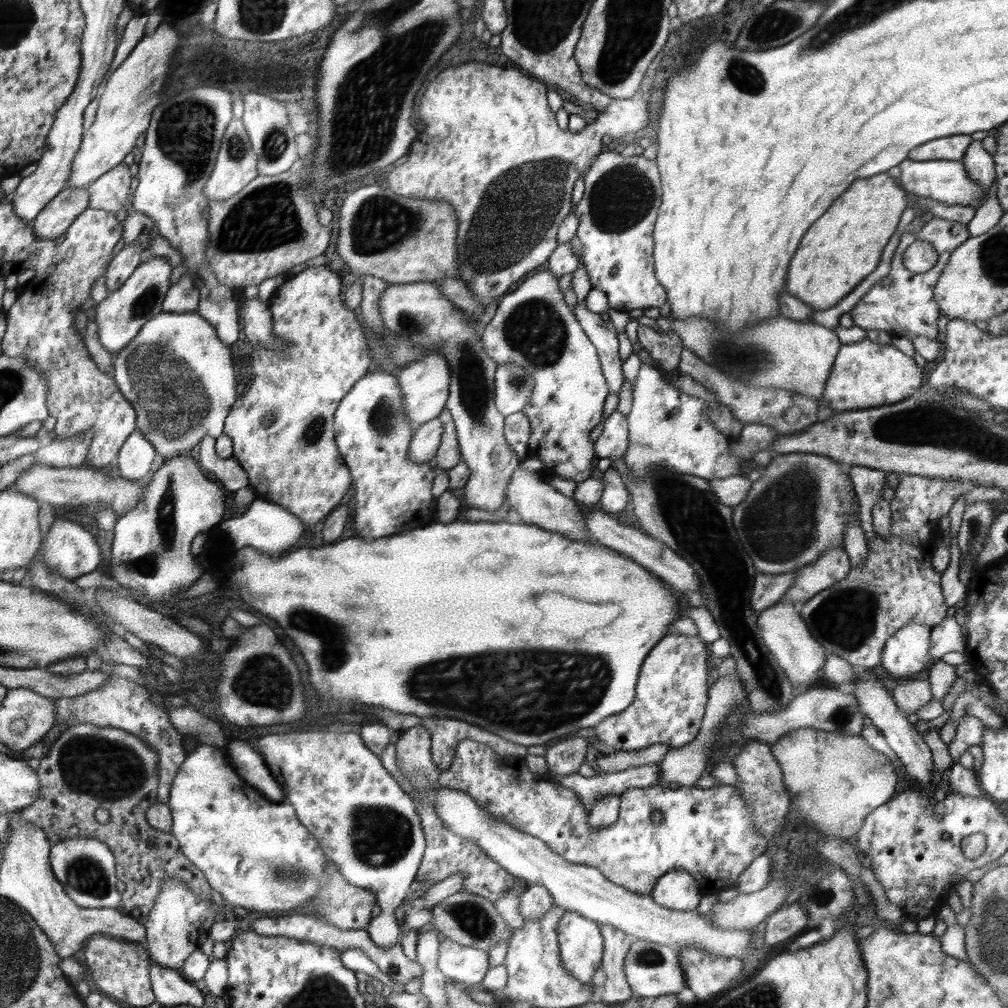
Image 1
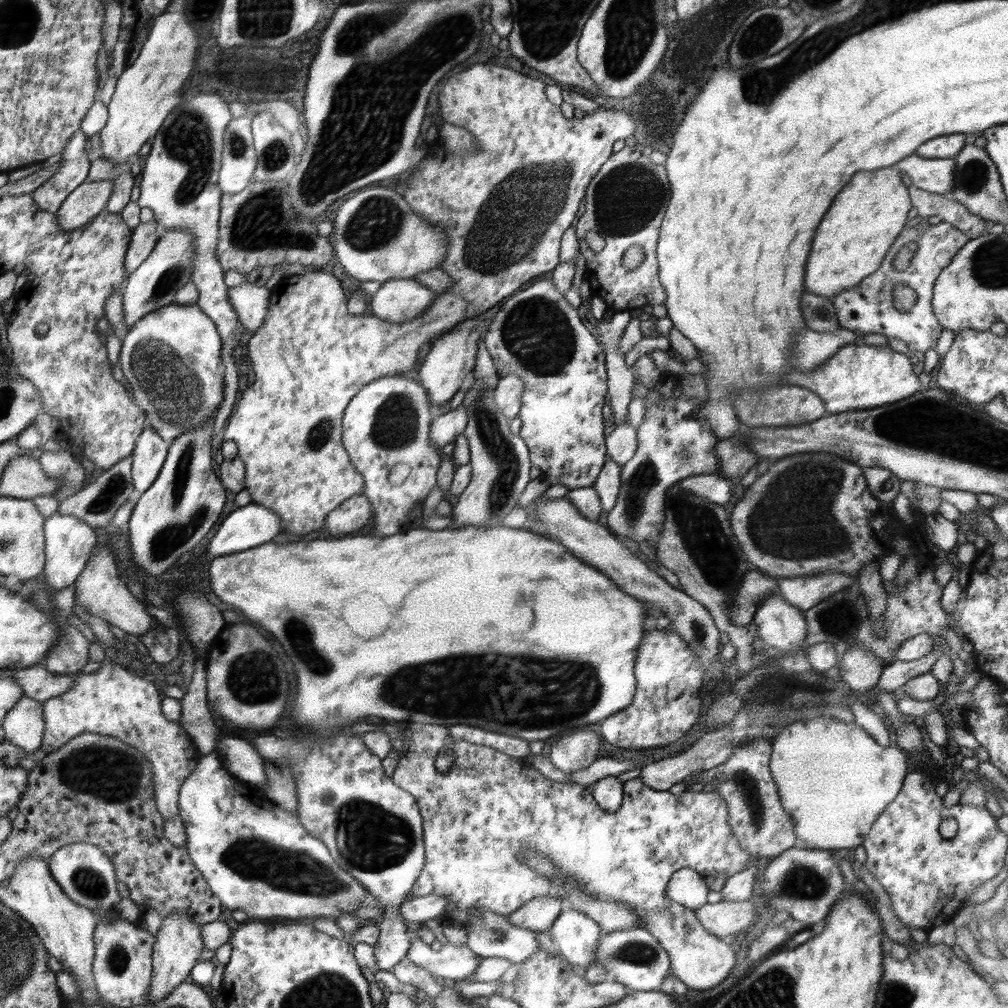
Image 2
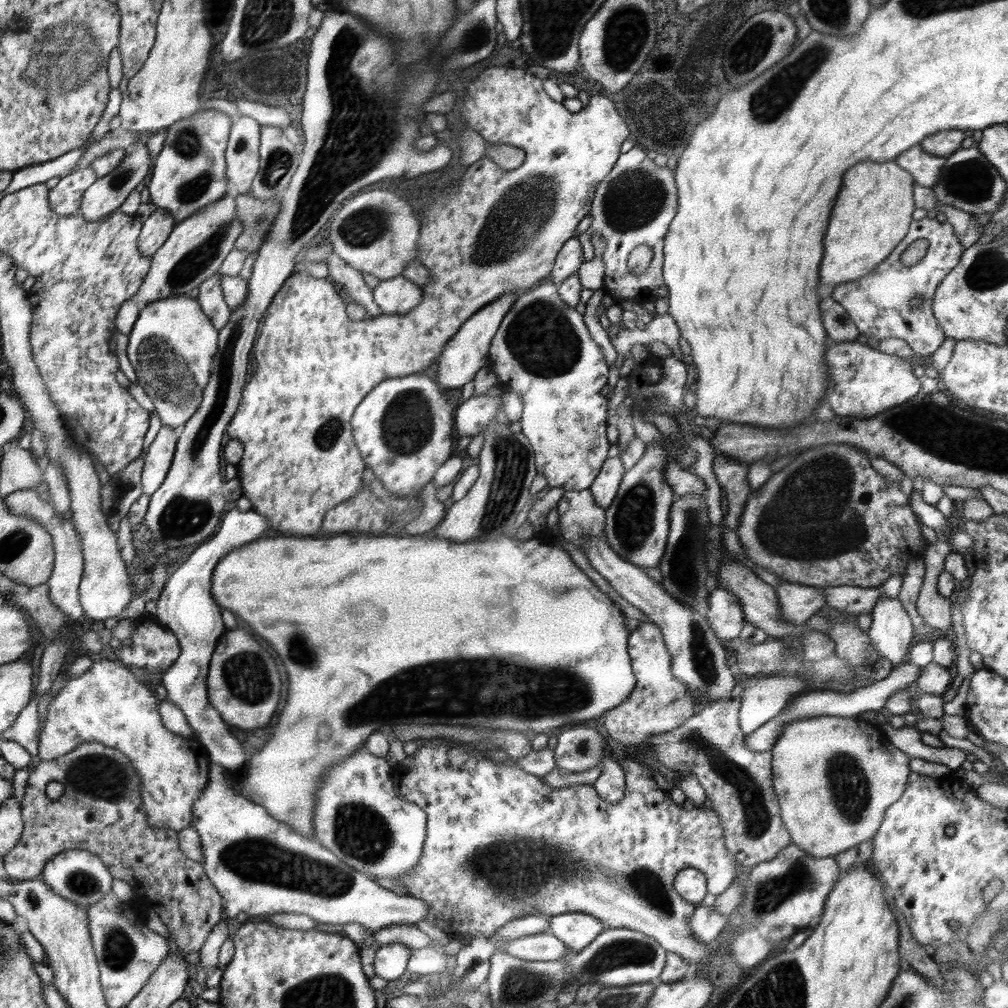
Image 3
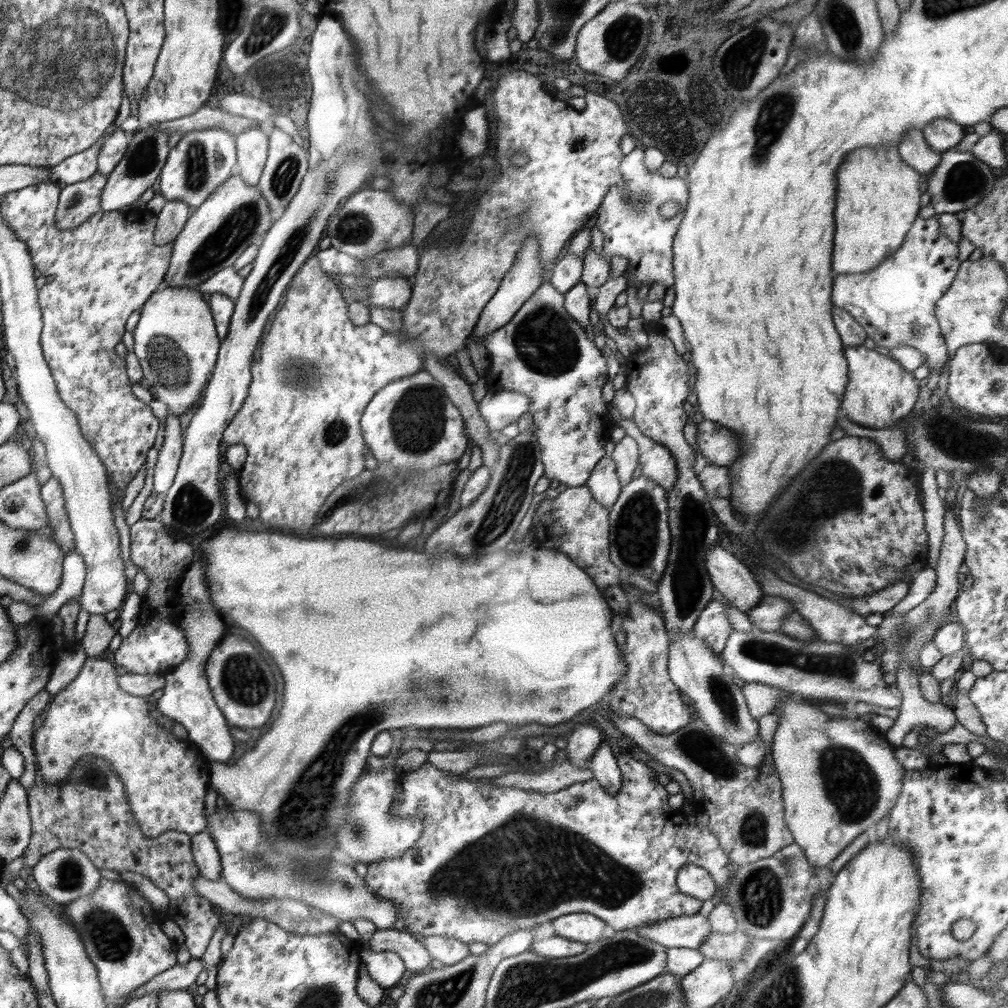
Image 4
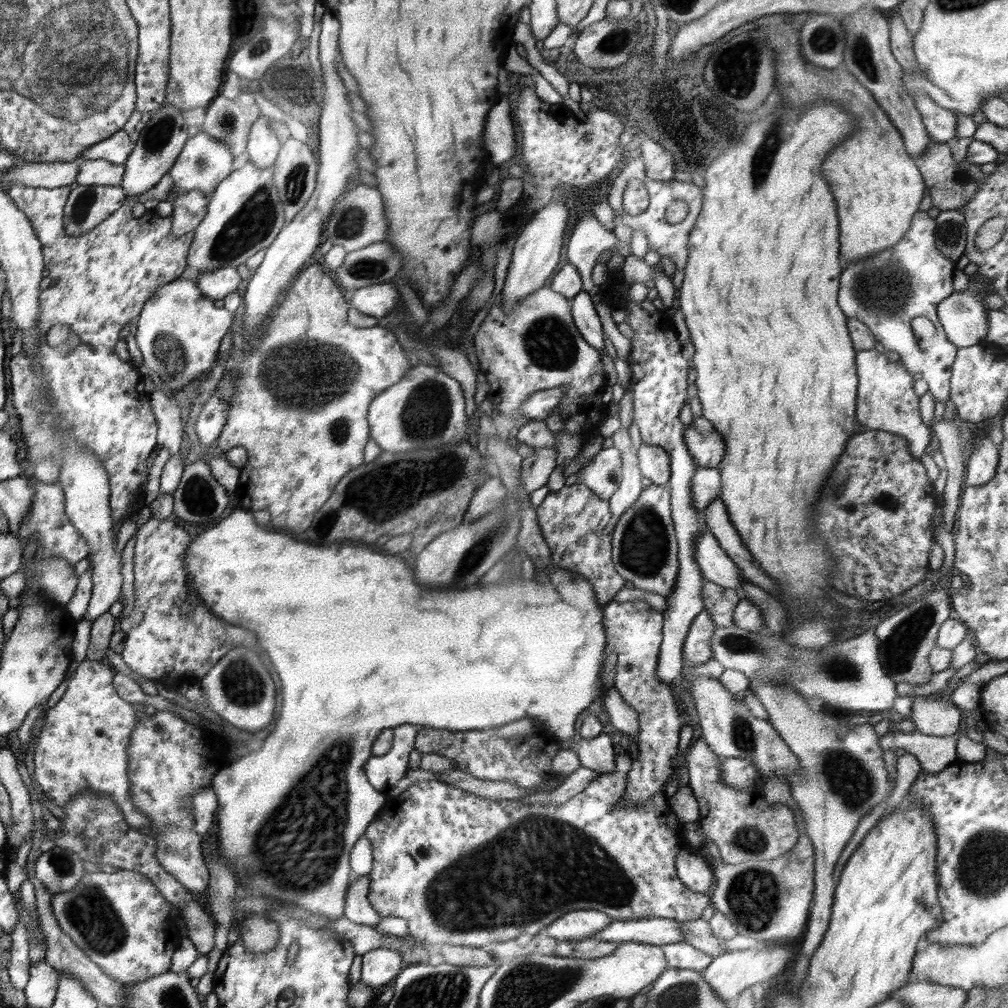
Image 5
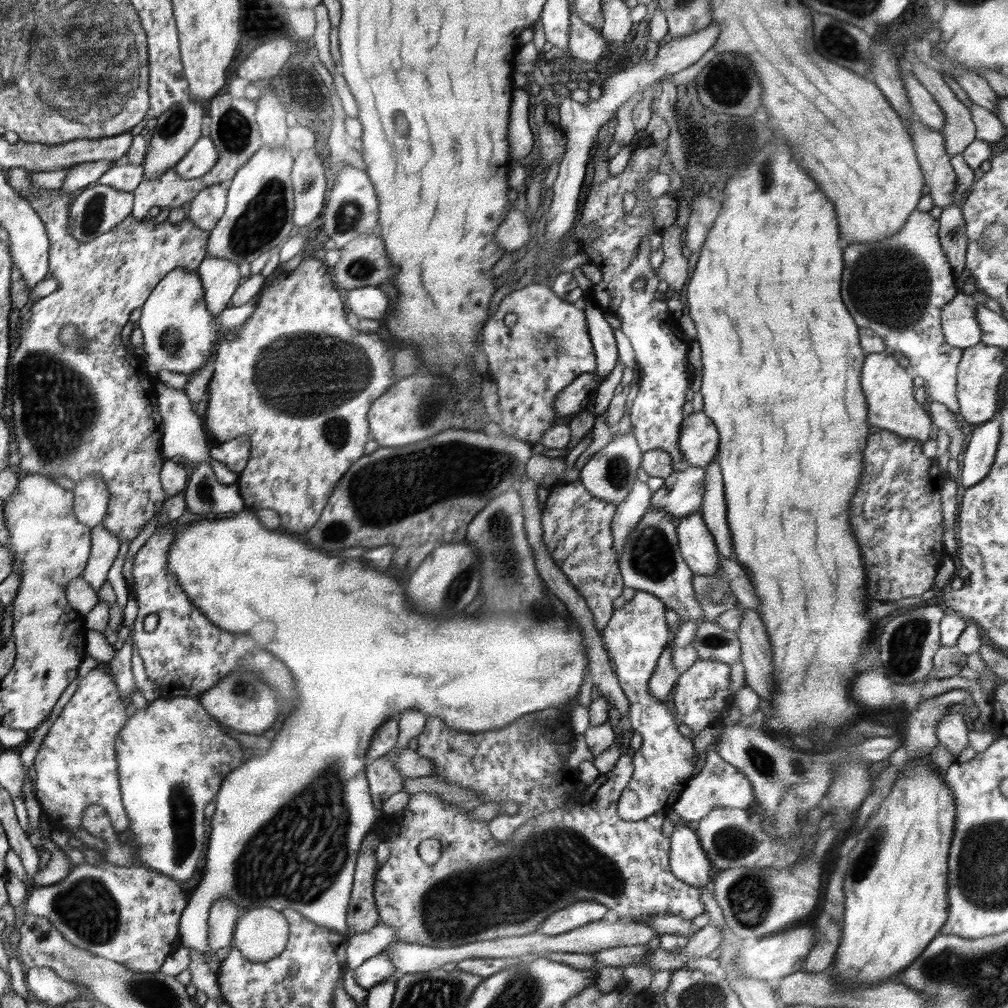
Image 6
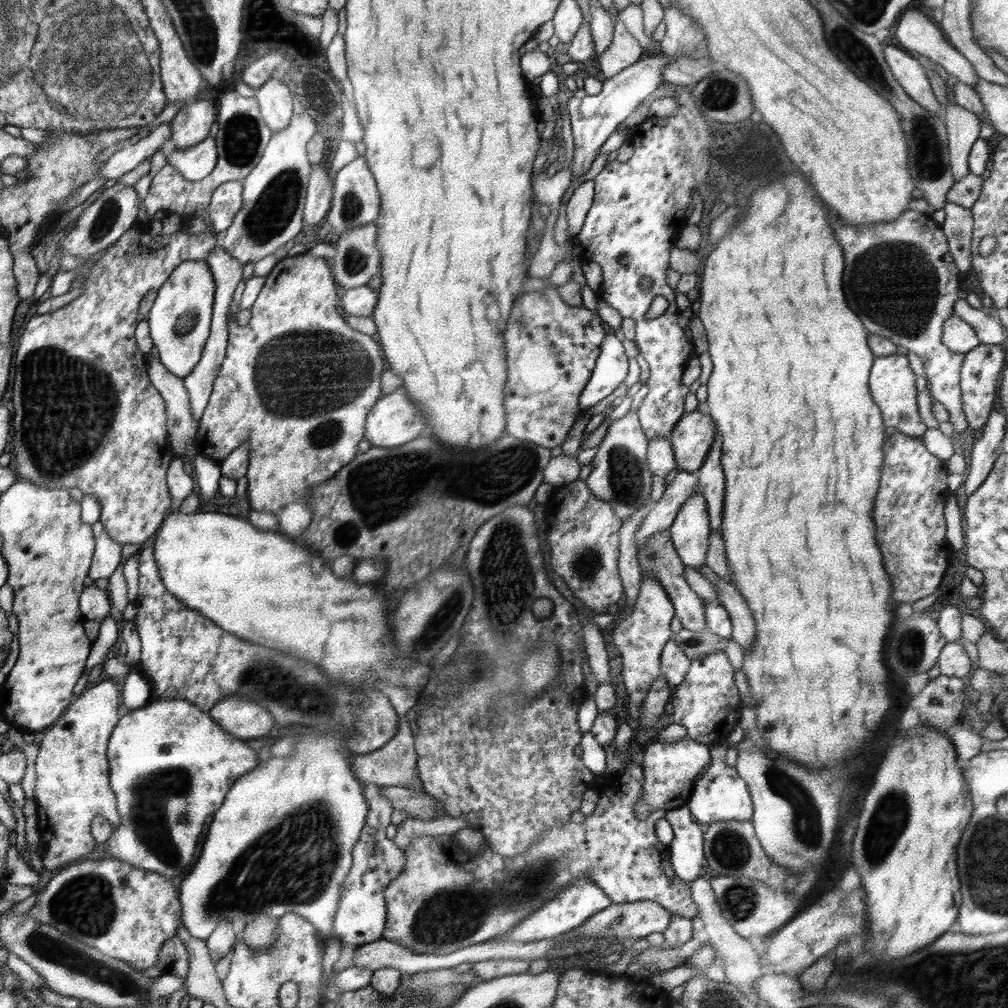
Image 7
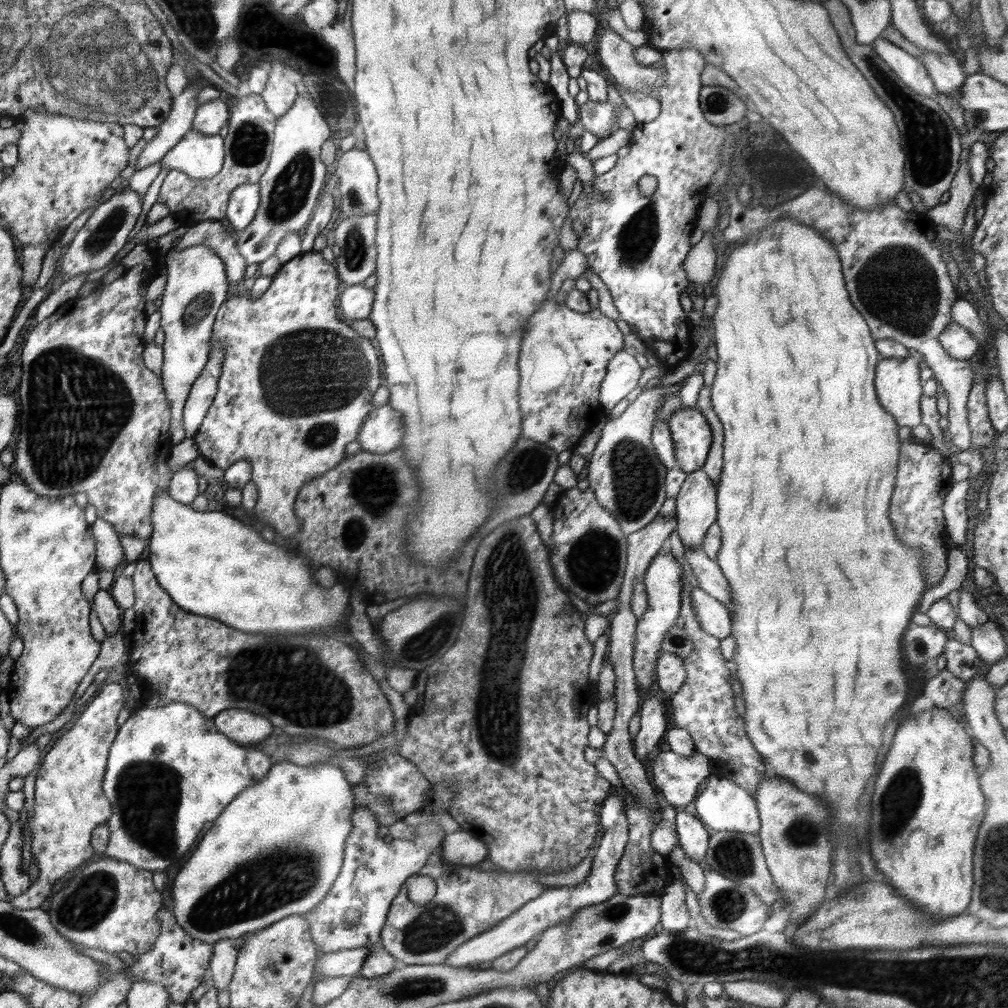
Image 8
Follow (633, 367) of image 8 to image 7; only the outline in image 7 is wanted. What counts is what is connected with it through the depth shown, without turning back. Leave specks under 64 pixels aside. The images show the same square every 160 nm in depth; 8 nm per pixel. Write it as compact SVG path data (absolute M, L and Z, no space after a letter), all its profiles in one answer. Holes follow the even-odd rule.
M605 332L606 339L600 347L600 355L595 362L588 385L580 393L578 408L588 411L596 406L606 396L610 396L618 386L626 381L628 375L628 358L622 342L616 338L614 332Z

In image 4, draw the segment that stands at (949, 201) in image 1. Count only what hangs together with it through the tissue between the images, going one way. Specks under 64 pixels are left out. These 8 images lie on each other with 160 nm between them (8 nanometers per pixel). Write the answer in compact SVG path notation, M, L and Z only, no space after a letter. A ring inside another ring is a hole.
M910 129L897 146L900 158L922 176L932 172L941 159L941 153L932 150L924 139L921 130Z

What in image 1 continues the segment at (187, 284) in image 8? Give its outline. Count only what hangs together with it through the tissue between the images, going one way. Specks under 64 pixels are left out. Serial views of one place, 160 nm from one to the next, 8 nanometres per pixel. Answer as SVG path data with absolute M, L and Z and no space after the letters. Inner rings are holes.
M195 311L155 314L142 325L132 342L120 350L112 371L117 388L136 412L137 429L164 460L190 452L204 435L212 438L222 435L225 419L238 398L231 347L222 343L214 327Z

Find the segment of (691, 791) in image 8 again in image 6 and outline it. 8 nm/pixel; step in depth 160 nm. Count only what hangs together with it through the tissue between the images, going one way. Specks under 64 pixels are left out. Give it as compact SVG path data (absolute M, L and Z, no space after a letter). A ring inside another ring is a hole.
M636 591L631 600L617 604L607 625L600 631L603 645L614 663L619 685L628 697L630 726L643 738L640 749L632 757L634 770L630 782L620 795L617 811L624 821L639 822L659 810L671 808L684 790L698 759L693 738L678 731L671 704L649 693L649 680L658 659L669 643L671 632L664 616L665 604L653 594Z

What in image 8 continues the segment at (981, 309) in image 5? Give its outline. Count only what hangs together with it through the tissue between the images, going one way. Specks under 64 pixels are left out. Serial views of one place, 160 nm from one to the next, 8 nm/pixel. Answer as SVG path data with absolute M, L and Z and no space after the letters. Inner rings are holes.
M954 321L944 327L938 341L944 351L958 361L968 361L980 348L978 340L972 337L971 332Z

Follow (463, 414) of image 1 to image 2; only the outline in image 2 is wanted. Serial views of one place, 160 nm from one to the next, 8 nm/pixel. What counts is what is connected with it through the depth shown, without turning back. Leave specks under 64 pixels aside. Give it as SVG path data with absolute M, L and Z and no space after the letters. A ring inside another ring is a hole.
M415 278L384 281L376 294L368 296L370 310L383 321L402 324L427 311L437 293ZM474 376L474 383L465 389L460 406L468 414L464 436L468 439L471 480L462 494L452 502L452 523L448 527L501 526L504 517L518 506L518 499L530 482L531 460L523 438L512 434L510 420L500 413L492 390L483 388Z

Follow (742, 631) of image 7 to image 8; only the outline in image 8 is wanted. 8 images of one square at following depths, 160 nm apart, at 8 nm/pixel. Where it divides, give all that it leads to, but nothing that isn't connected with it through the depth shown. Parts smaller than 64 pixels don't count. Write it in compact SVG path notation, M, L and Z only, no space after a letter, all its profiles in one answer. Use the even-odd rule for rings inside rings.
M702 547L697 549L686 549L684 553L685 561L688 562L692 572L698 581L698 587L704 589L710 596L725 604L730 616L734 614L731 610L733 602L731 590L727 584L726 577L721 571L720 565L712 560Z

